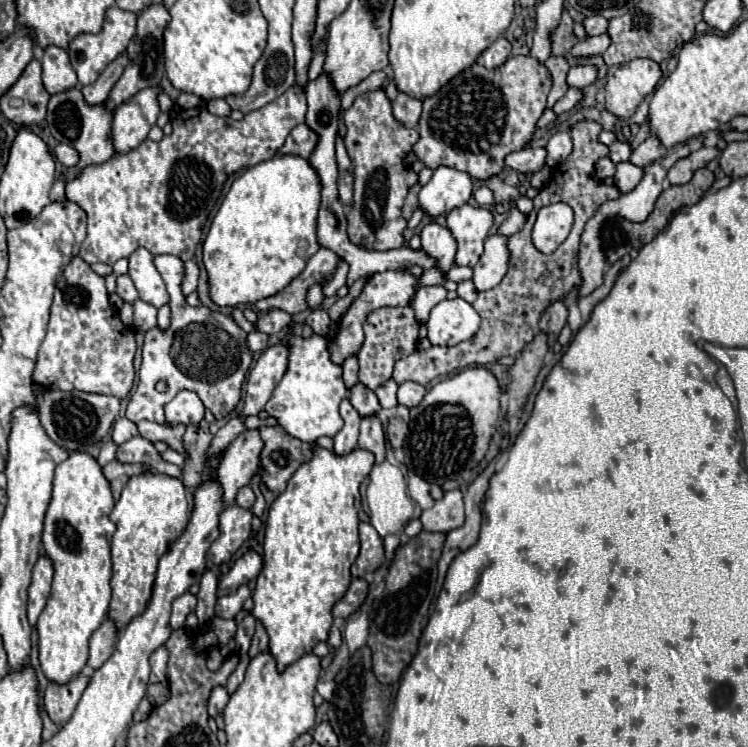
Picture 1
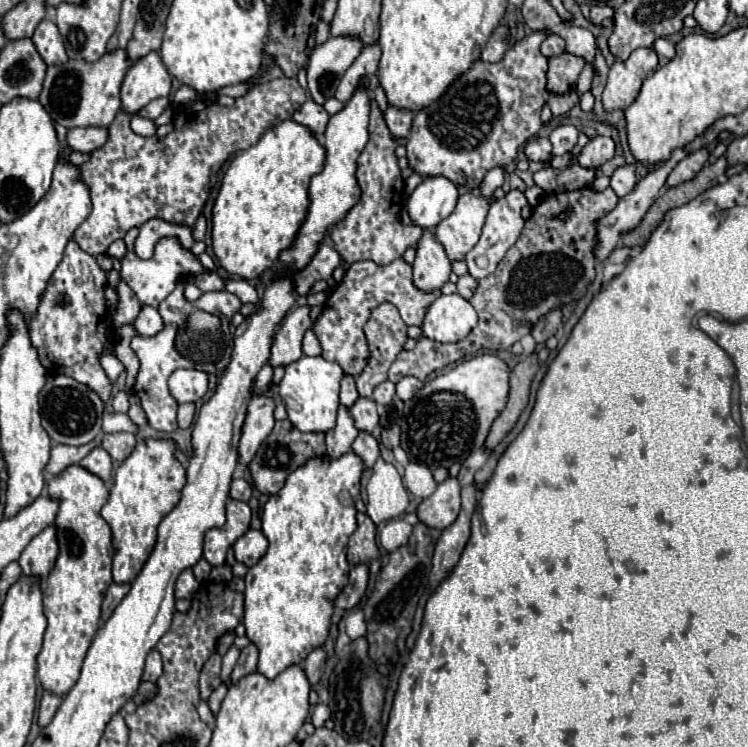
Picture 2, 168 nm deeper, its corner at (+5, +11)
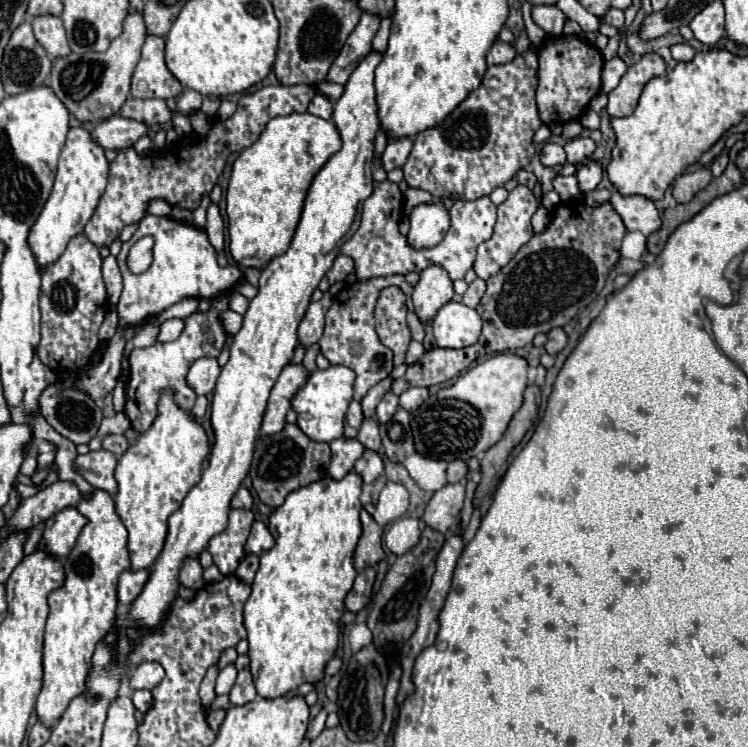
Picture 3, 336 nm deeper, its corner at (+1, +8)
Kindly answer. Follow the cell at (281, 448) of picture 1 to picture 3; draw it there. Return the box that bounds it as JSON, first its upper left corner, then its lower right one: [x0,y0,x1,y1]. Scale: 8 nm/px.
[250,424,330,508]

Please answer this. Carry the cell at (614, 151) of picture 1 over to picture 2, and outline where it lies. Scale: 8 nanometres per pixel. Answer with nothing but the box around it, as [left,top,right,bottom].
[578,137,616,167]

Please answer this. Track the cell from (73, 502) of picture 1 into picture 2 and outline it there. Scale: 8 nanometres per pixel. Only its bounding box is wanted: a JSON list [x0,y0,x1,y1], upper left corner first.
[38,463,112,695]

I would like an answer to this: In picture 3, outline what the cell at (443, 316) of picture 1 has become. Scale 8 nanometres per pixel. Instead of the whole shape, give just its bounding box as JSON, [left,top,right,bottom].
[432,302,482,348]

